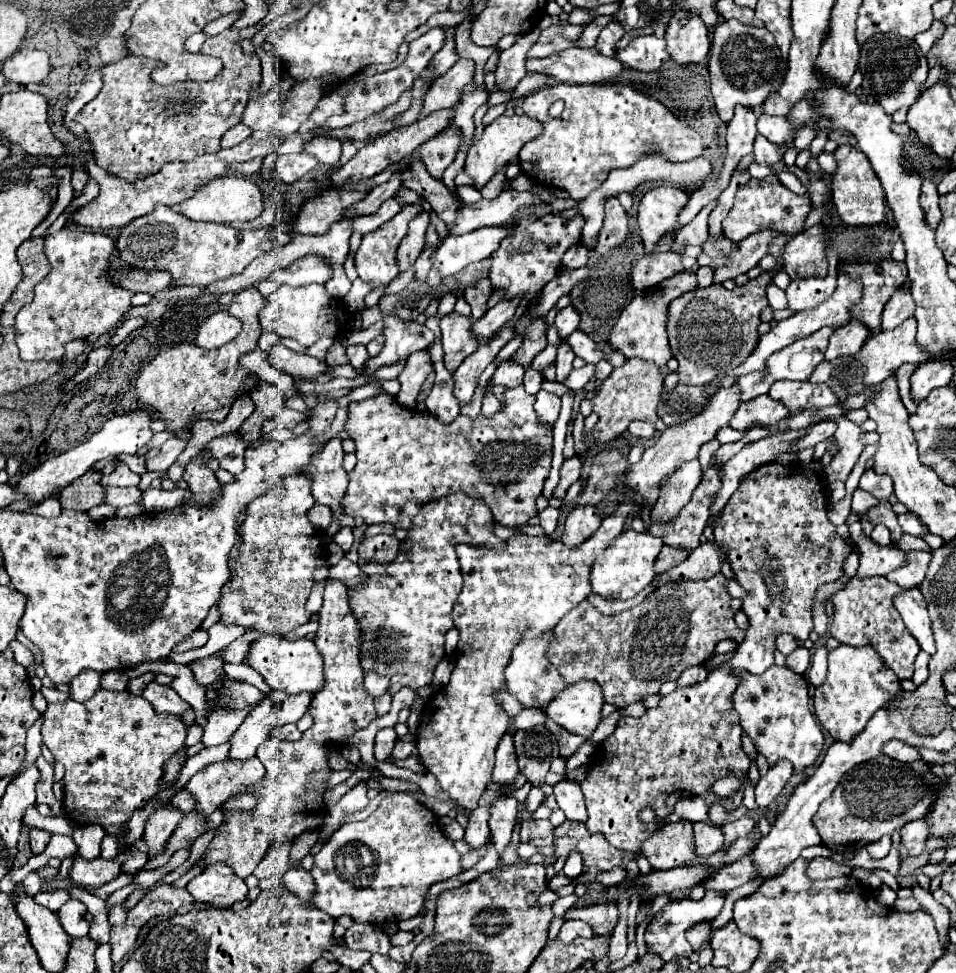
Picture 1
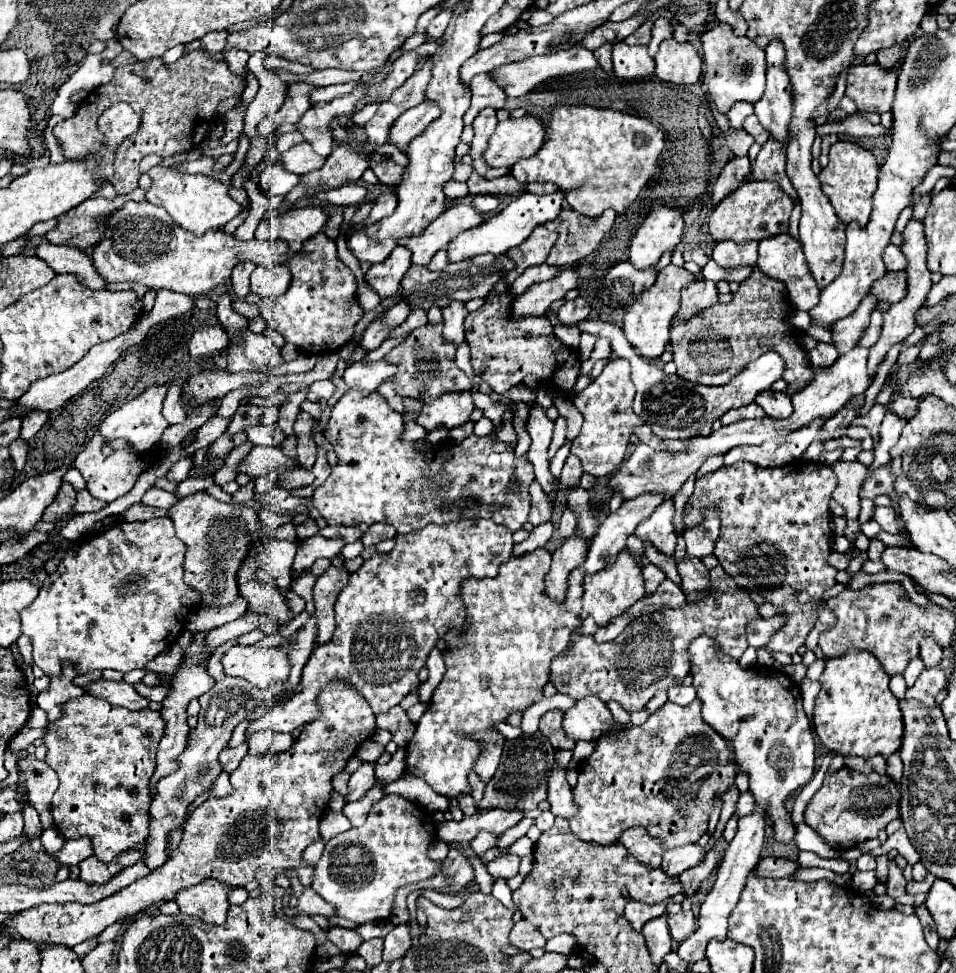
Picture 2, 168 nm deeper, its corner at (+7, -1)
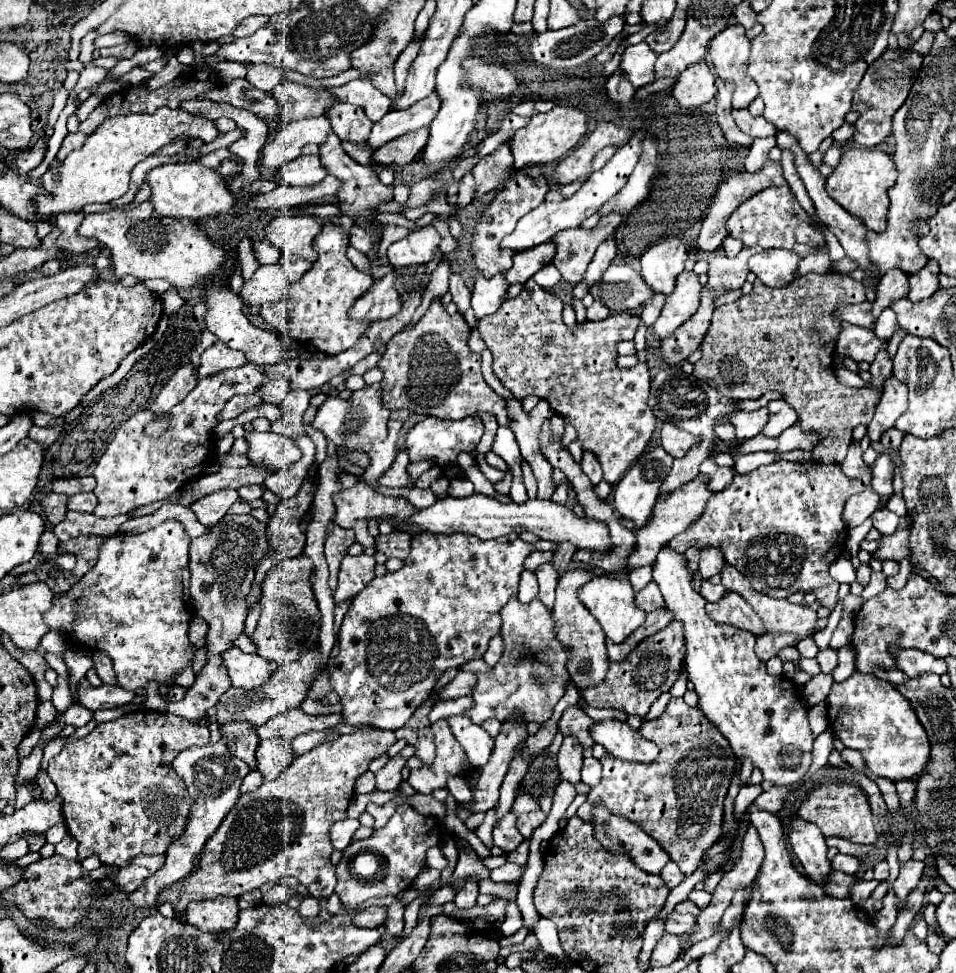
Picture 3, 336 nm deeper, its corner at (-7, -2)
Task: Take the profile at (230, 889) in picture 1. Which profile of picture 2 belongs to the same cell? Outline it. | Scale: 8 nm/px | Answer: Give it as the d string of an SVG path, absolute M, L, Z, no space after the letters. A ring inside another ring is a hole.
M209 878L193 888L181 890L175 902L181 914L195 916L211 924L223 924L227 918L227 910L229 910L229 902L227 902L229 892L231 892L229 886Z

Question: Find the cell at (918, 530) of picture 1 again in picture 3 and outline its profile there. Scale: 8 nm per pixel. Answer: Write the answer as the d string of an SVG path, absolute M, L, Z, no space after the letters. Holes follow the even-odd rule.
M887 507L877 509L873 515L873 527L879 529L881 535L893 535L897 531L897 523L899 523L899 517L891 513Z

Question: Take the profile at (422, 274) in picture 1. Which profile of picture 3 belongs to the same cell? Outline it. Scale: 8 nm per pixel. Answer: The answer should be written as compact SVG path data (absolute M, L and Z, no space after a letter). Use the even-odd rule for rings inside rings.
M427 225L423 229L417 229L409 233L407 237L395 241L389 249L389 261L393 267L407 267L407 265L419 265L427 263L435 257L435 251L439 249L443 237L433 225Z

